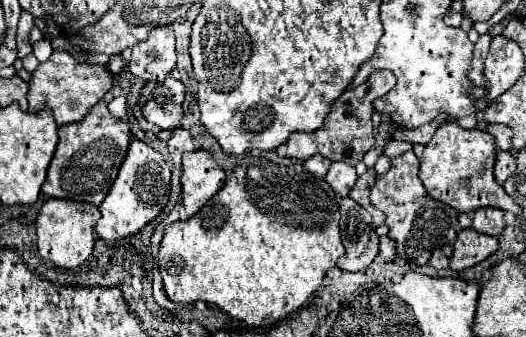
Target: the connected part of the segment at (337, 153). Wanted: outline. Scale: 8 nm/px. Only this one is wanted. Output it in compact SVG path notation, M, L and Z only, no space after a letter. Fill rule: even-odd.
M376 72L370 76L368 82L364 82L356 88L348 88L336 102L326 118L326 124L318 128L318 132L294 132L290 140L286 142L288 156L298 160L308 160L314 154L322 154L330 158L332 162L344 162L344 164L356 164L362 160L362 156L374 146L374 126L372 126L372 102L380 96L384 96L394 86L394 74L390 72Z

